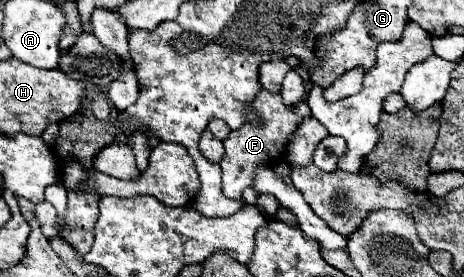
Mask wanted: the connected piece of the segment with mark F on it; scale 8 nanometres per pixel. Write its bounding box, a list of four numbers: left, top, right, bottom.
[220,88,310,198]

